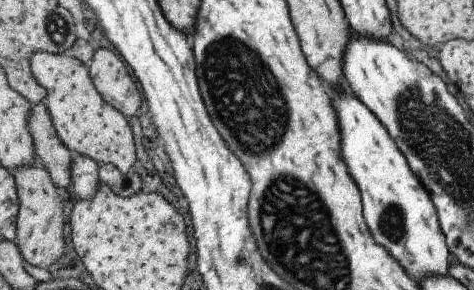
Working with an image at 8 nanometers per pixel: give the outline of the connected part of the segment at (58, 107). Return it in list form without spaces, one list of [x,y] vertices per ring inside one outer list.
[[[34,52],[30,57],[29,68],[33,78],[46,89],[44,104],[47,107],[57,136],[69,151],[76,151],[78,154],[91,157],[97,164],[112,164],[120,173],[126,175],[130,171],[132,163],[136,161],[132,132],[130,132],[126,118],[111,105],[108,105],[96,91],[84,64],[78,59],[64,54]]]

